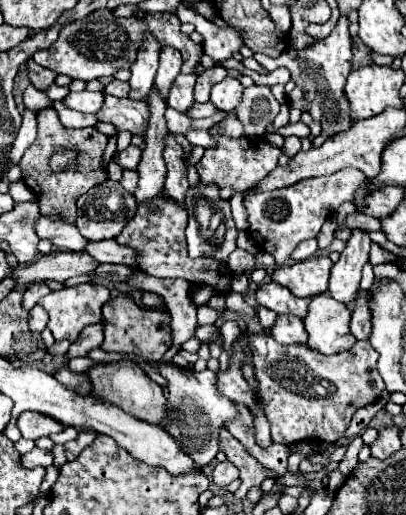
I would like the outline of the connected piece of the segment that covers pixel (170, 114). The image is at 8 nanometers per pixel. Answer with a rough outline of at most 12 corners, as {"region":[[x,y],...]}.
{"region":[[171,107],[165,111],[169,131],[187,135],[191,129],[209,129],[221,117],[191,119]]}

